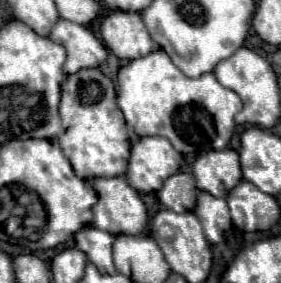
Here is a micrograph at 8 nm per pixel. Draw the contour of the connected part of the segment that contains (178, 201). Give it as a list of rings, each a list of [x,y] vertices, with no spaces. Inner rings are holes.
[[[173,174],[159,190],[159,200],[173,212],[189,212],[195,208],[197,186],[191,174]]]

